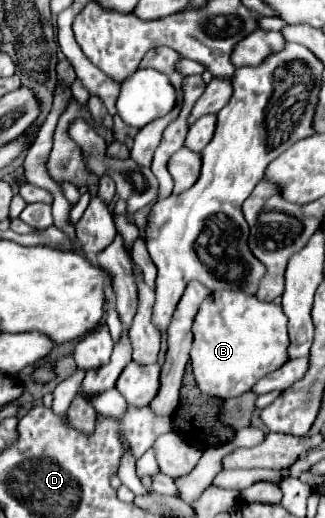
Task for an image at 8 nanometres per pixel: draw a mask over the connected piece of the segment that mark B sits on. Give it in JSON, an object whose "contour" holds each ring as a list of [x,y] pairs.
{"contour":[[[217,291],[213,297],[209,295],[193,321],[193,349],[191,349],[191,365],[193,375],[197,381],[197,387],[201,393],[219,397],[219,399],[231,399],[247,393],[253,389],[253,385],[269,375],[271,371],[277,371],[289,361],[287,355],[289,337],[287,337],[287,319],[279,305],[275,303],[261,303],[253,295],[245,295],[241,291]]]}

